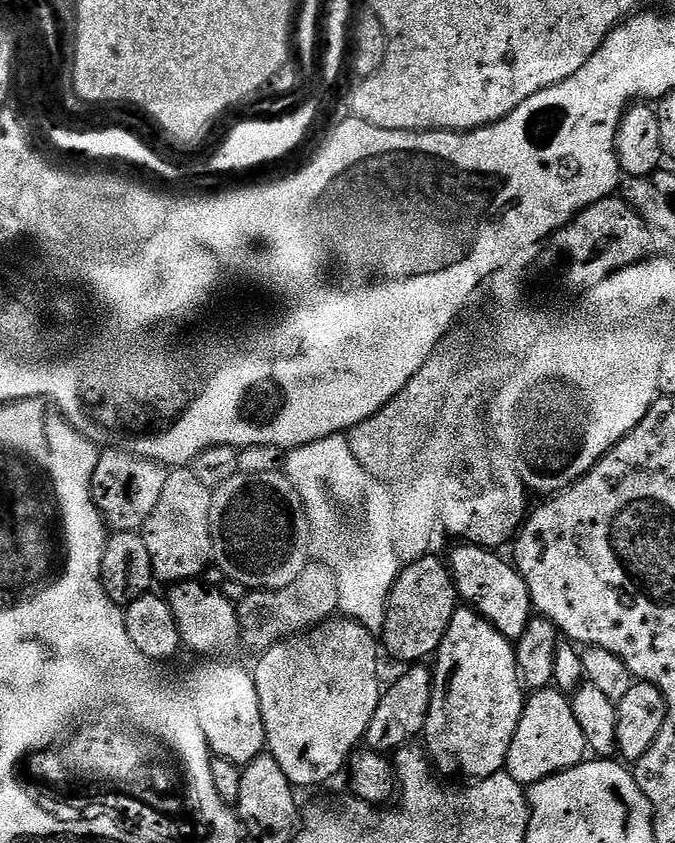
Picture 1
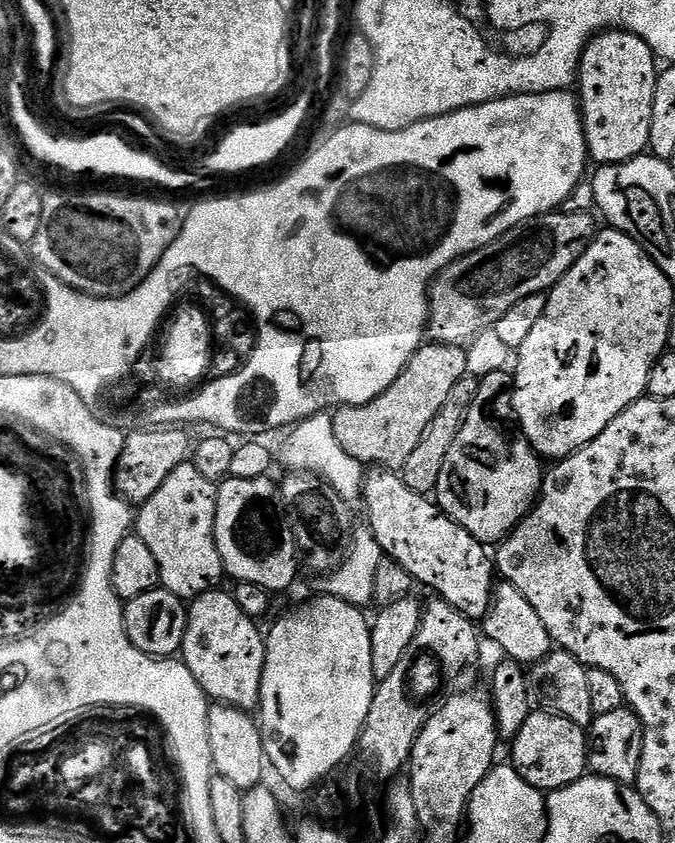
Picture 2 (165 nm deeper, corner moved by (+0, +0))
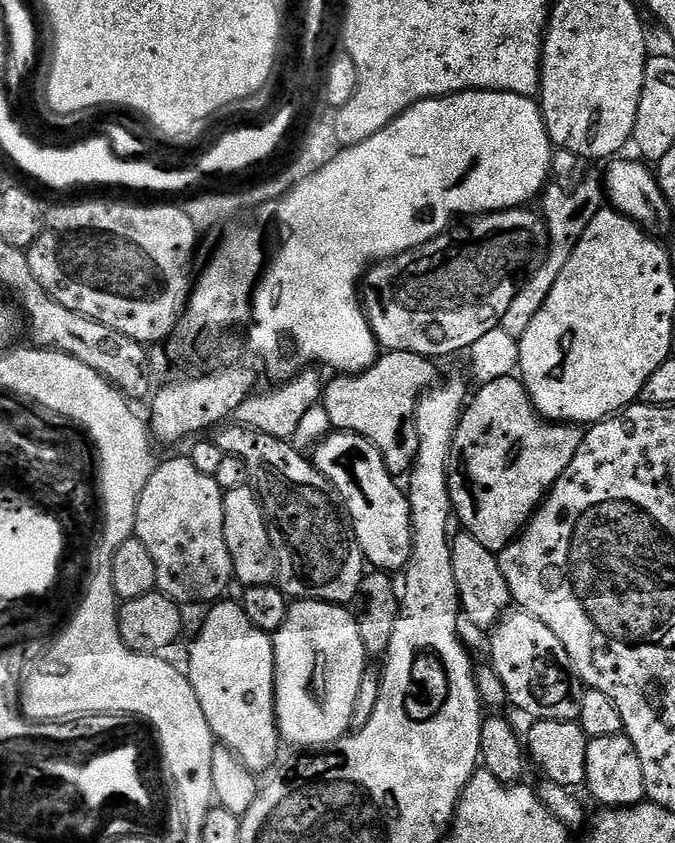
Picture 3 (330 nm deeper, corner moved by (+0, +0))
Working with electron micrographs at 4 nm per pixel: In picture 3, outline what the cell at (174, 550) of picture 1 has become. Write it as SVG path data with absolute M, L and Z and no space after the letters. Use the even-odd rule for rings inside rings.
M187 456L177 460L157 463L152 472L150 482L142 490L136 507L135 539L150 550L150 558L154 558L156 571L156 591L168 596L181 606L187 604L211 605L225 595L224 592L234 584L232 559L226 546L226 530L224 529L224 489L218 486L215 476L202 474L198 466Z

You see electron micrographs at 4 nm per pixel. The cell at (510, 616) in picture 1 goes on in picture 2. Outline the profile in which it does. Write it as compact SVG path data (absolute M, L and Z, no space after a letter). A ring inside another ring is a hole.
M379 466L369 469L362 502L366 504L368 527L389 559L410 573L417 585L429 584L439 599L450 602L469 620L484 620L492 608L493 591L498 584L495 561L485 545L445 515L429 497L410 490L395 471Z

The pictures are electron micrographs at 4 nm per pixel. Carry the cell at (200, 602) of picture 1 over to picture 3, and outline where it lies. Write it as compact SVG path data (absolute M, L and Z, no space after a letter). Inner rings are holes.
M221 599L207 609L208 617L188 652L186 675L202 706L202 714L206 714L206 722L210 722L212 735L254 774L261 774L279 758L282 745L280 726L276 722L276 655L272 636L258 630L258 626L246 618L243 603L236 601L235 604L228 599Z

